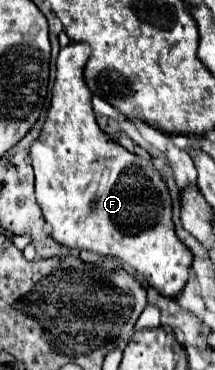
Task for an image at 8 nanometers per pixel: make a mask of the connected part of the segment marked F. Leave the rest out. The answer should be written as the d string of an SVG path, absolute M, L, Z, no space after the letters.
M68 44L58 54L58 72L52 90L50 110L38 140L30 148L32 168L36 176L36 202L42 208L46 224L52 226L52 238L58 244L126 260L130 266L134 266L138 274L144 276L144 280L154 290L158 290L166 298L176 298L188 282L192 252L174 234L168 188L150 160L124 150L98 128L90 104L90 90L84 82L86 60L86 44Z

